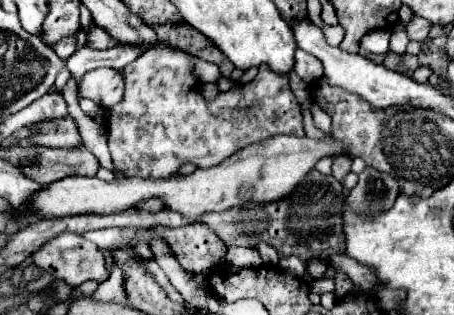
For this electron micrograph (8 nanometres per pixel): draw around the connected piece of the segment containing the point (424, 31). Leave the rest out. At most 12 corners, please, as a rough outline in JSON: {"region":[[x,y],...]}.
{"region":[[420,16],[406,26],[410,40],[426,40],[432,26]]}

